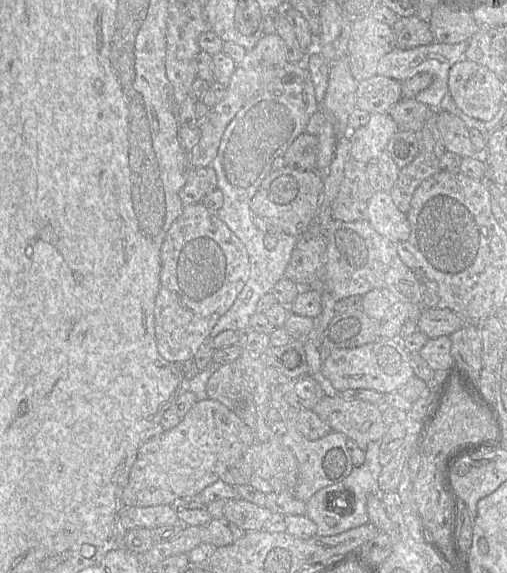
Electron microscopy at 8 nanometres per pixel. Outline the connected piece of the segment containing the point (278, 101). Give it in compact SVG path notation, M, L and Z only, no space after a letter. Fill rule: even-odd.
M306 60L305 64L286 62L277 76L244 104L222 135L217 156L211 163L217 175L217 187L224 197L223 206L215 214L245 245L250 259L250 276L231 308L211 330L209 340L226 330L249 331L250 317L256 312L258 301L284 277L298 237L280 231L275 235L277 246L268 250L264 244L265 234L252 221L250 202L263 179L272 171L274 159L284 156L293 141L305 132L309 119L319 108Z

